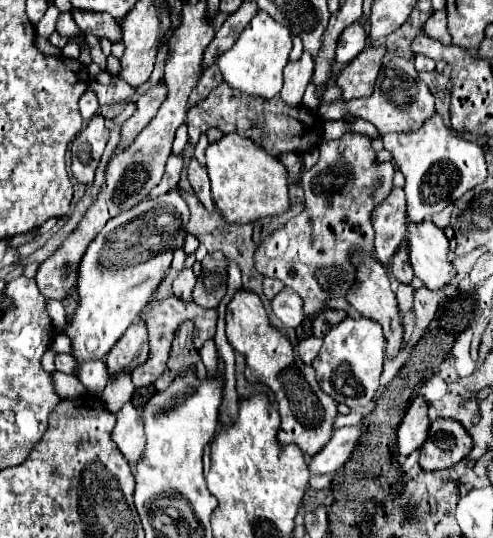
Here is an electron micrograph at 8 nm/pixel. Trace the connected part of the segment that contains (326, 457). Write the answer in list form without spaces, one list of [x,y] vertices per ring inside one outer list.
[[[359,426],[335,430],[331,442],[323,448],[323,452],[319,452],[319,454],[315,454],[315,458],[311,458],[309,468],[317,474],[337,472],[351,458],[355,446],[359,444],[359,438],[361,438],[361,428]]]

